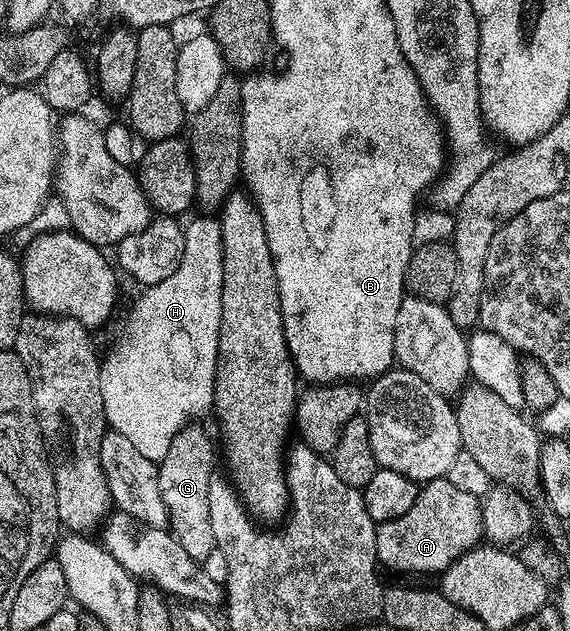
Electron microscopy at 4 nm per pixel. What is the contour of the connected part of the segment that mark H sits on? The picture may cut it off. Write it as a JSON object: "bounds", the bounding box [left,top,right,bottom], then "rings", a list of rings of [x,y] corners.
{"bounds":[96,215,222,462],"rings":[[[200,215],[198,219],[187,222],[183,235],[183,253],[182,261],[178,265],[177,271],[167,279],[162,279],[161,283],[145,286],[140,292],[140,297],[135,301],[126,321],[124,333],[111,349],[108,357],[101,362],[99,379],[96,382],[98,389],[102,391],[103,411],[107,426],[115,433],[125,436],[127,440],[146,459],[159,462],[165,457],[170,449],[175,435],[177,435],[186,424],[200,419],[200,416],[211,412],[215,404],[216,396],[216,373],[217,373],[217,355],[218,339],[221,335],[221,317],[222,317],[222,283],[221,283],[221,227],[219,220],[208,215]]]}

